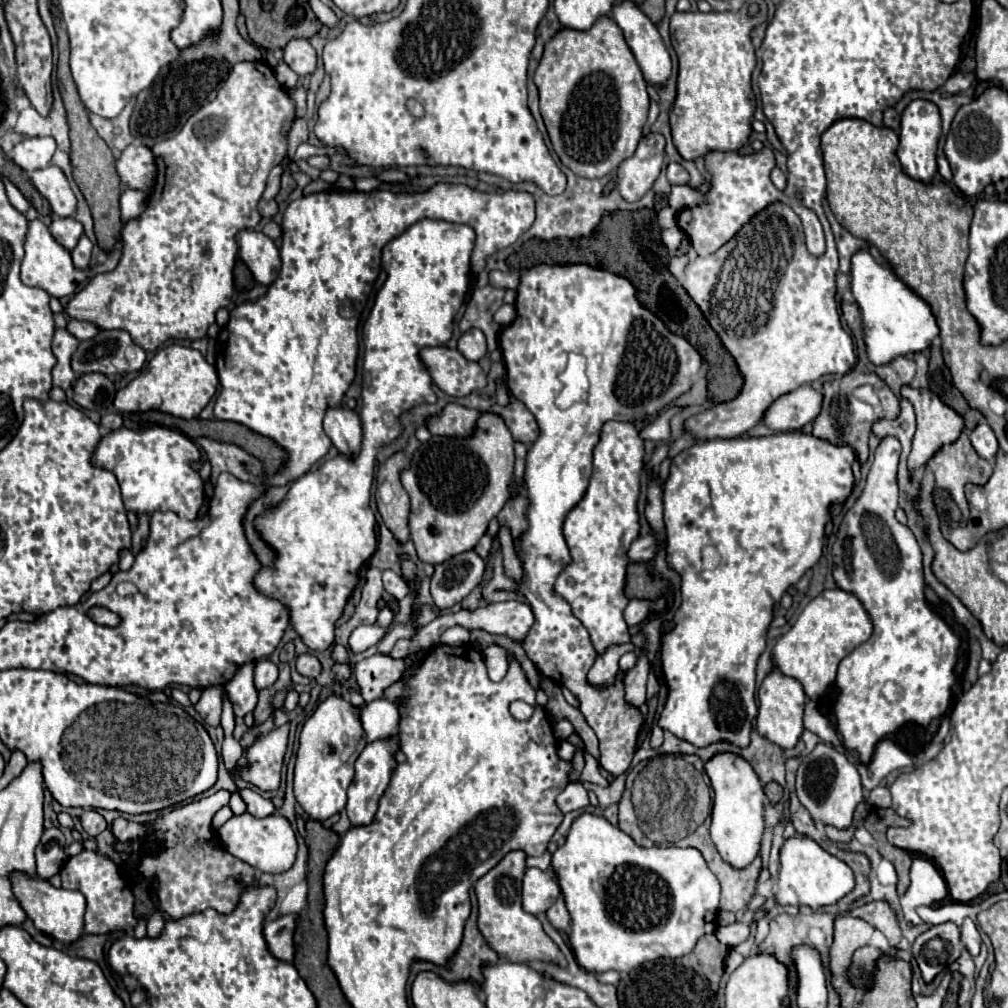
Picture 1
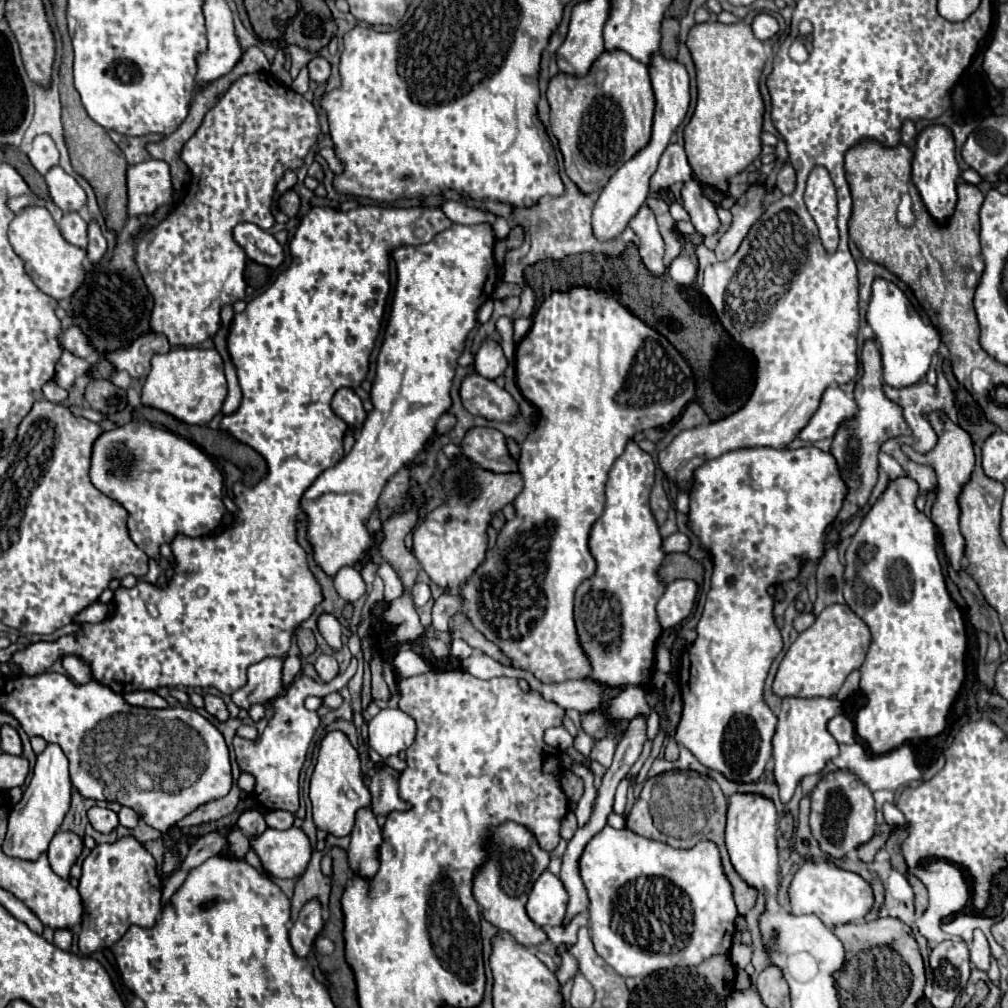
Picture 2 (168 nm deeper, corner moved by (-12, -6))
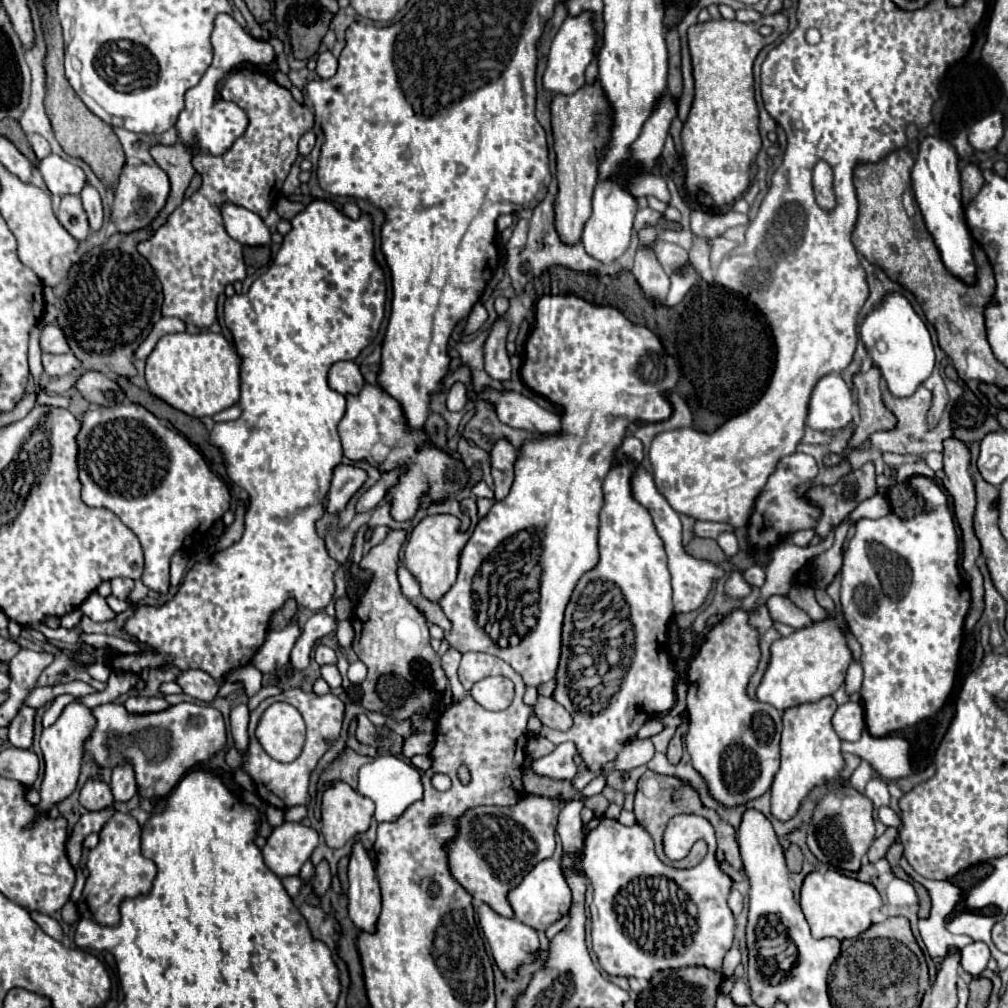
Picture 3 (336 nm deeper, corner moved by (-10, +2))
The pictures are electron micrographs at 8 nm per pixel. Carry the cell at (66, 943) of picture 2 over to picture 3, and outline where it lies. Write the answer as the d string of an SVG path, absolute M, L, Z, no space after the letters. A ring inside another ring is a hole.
M69 900L61 909L61 915L64 922L72 924L80 918L75 904Z

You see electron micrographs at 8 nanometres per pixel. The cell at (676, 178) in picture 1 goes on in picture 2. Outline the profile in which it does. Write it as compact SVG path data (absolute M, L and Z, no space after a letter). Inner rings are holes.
M689 180L683 184L683 206L689 212L689 218L695 226L695 230L703 236L717 234L721 230L721 222L717 218L715 206L703 196L701 184L697 180Z

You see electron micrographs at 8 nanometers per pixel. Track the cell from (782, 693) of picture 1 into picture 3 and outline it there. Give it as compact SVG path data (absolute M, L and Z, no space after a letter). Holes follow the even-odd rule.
M825 696L817 702L797 704L785 710L781 732L781 766L771 786L771 812L779 820L789 820L813 786L831 780L843 768L841 740L831 726L831 716L835 710L837 702L833 696Z

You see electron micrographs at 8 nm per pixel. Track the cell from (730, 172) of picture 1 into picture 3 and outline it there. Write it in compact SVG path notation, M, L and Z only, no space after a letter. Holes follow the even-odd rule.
M817 162L813 168L813 190L819 208L831 212L835 206L835 192L833 192L833 170L827 162Z

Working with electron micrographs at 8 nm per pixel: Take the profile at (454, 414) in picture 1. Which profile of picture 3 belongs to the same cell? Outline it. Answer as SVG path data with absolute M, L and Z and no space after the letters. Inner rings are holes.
M499 438L489 452L491 474L495 480L495 500L503 500L509 494L513 484L513 464L517 458L517 450L507 442L507 438Z

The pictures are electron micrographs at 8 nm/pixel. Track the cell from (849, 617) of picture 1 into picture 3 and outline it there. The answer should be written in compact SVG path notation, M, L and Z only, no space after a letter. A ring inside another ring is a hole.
M817 590L815 596L829 616L813 622L807 628L795 630L785 638L779 638L771 646L771 662L757 688L757 700L767 702L777 710L787 710L787 706L795 706L799 702L815 702L833 694L843 684L851 664L851 650L843 632L847 628L843 612L835 608L835 602L825 594L825 590Z

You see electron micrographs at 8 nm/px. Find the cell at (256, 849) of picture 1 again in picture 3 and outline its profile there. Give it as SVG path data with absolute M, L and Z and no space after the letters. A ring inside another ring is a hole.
M283 822L271 830L261 850L263 860L279 878L297 876L317 842L319 834L313 828L299 822Z

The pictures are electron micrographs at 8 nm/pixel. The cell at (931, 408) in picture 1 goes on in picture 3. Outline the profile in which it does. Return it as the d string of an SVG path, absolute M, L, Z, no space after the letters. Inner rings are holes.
M947 438L943 442L943 456L945 456L945 478L943 478L943 488L945 492L951 496L953 500L953 512L955 512L955 518L957 518L957 524L961 528L961 540L963 540L963 560L961 560L961 566L965 570L965 574L969 574L971 582L969 582L969 588L971 588L971 610L967 614L967 620L965 620L965 630L971 630L974 628L975 622L979 620L981 612L983 612L983 576L975 564L977 556L979 556L979 540L973 532L973 510L975 510L975 488L973 488L973 478L969 474L969 448L965 442L957 440L957 438Z

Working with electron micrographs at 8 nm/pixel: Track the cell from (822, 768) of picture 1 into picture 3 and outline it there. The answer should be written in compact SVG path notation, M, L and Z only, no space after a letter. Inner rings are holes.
M837 786L829 790L817 804L811 824L807 828L807 846L821 860L829 862L837 870L859 870L861 858L875 838L873 802L857 792L853 786Z

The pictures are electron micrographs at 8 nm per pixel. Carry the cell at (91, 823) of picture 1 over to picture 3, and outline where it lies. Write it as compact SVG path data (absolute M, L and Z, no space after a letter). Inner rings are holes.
M87 780L87 784L81 788L79 802L81 802L81 806L85 806L91 812L99 812L99 810L113 806L113 794L107 784Z

